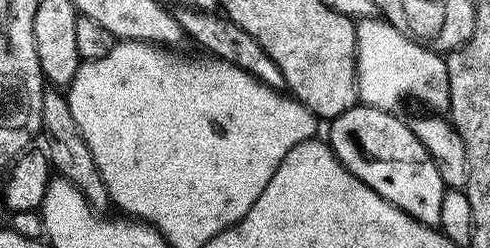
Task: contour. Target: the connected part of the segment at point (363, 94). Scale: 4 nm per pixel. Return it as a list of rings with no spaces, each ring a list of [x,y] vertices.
[[[360,18],[355,22],[355,71],[359,102],[378,110],[398,111],[406,98],[420,102],[431,112],[447,112],[449,100],[449,68],[438,50],[430,50],[405,36],[390,24],[379,26],[380,19]]]

